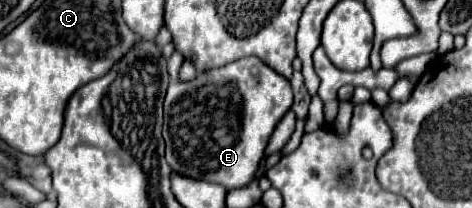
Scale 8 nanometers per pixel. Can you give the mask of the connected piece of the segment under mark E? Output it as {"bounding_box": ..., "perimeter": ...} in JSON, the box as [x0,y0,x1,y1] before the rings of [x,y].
{"bounding_box":[164,57,290,189],"perimeter":[[[258,57],[200,73],[188,83],[172,83],[164,99],[166,161],[188,177],[220,183],[226,189],[244,187],[254,179],[264,147],[290,107],[290,81]]]}

